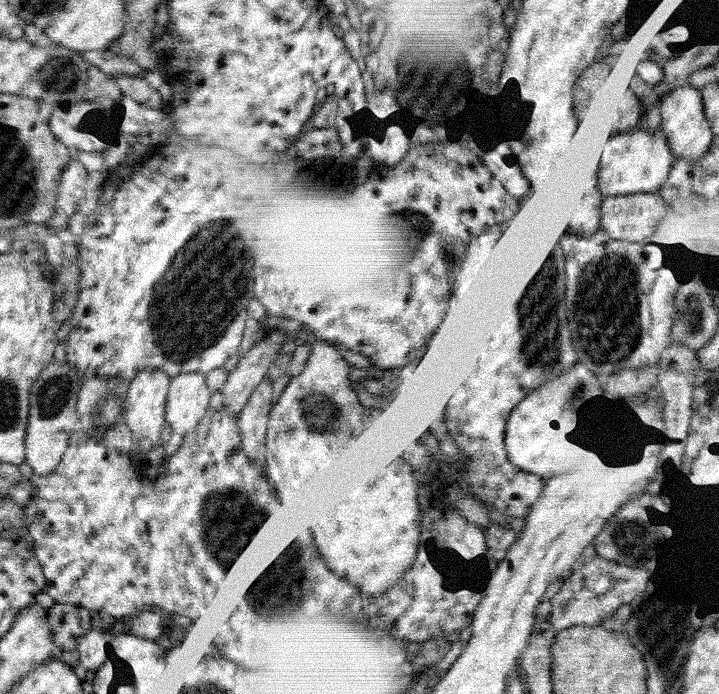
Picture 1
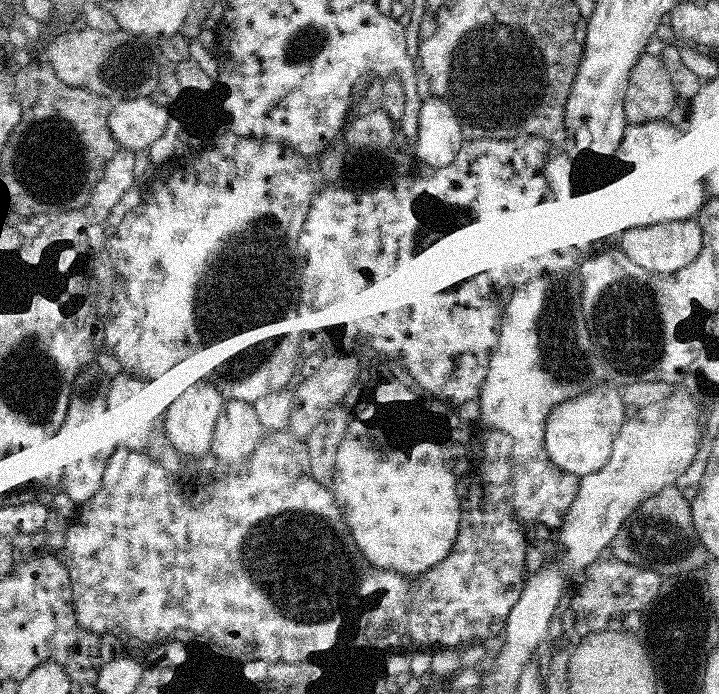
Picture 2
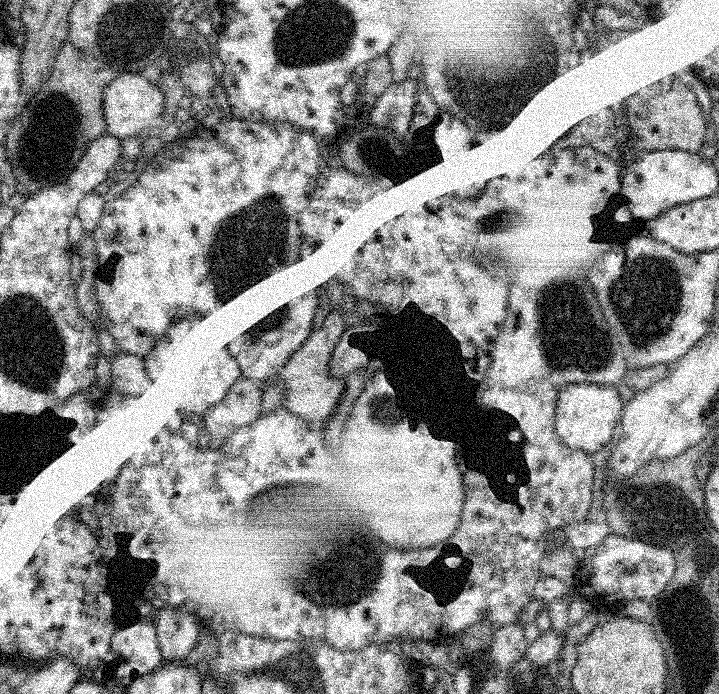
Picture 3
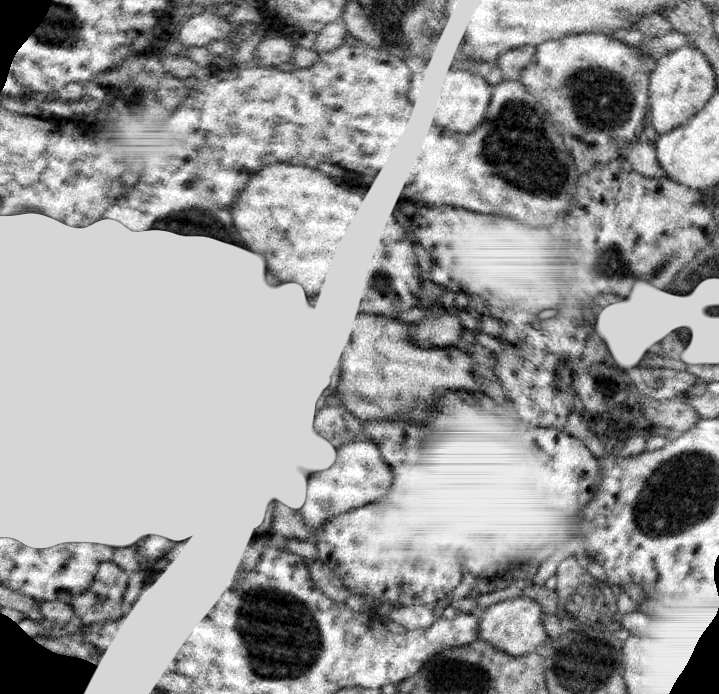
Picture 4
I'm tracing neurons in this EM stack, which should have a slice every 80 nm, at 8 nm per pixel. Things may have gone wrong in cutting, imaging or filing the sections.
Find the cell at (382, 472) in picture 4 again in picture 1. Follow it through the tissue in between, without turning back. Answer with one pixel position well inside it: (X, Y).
(144, 404)

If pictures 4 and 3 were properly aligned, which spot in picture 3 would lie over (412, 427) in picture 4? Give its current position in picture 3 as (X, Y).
(268, 336)

